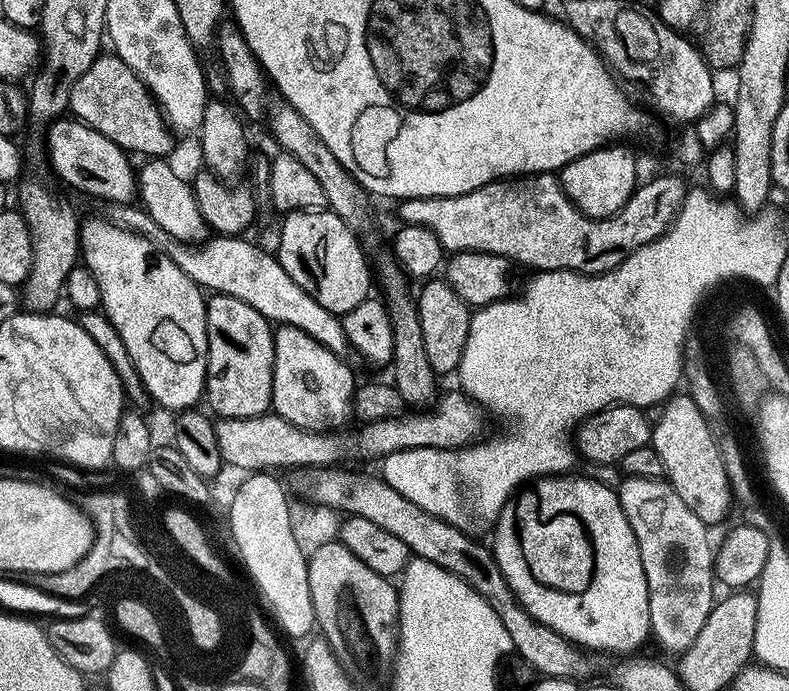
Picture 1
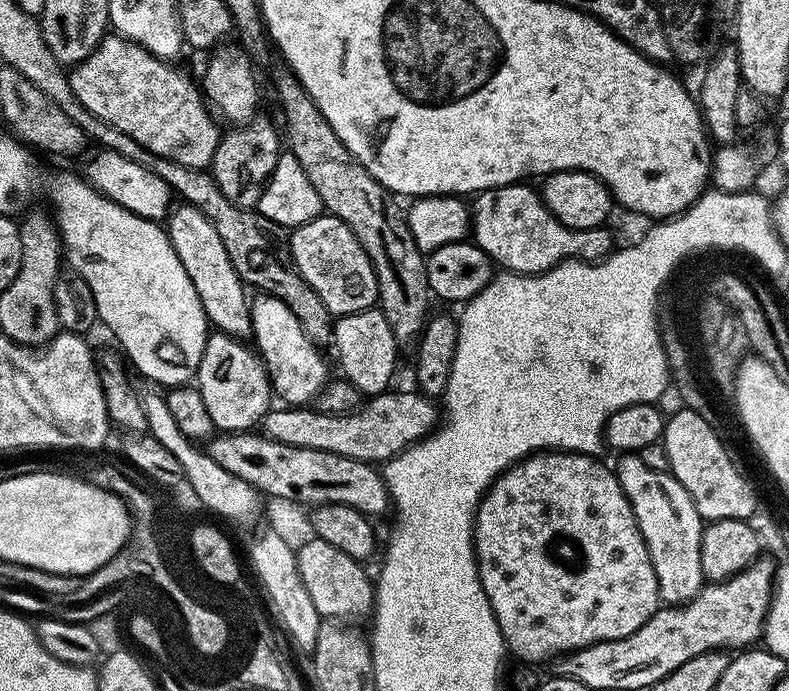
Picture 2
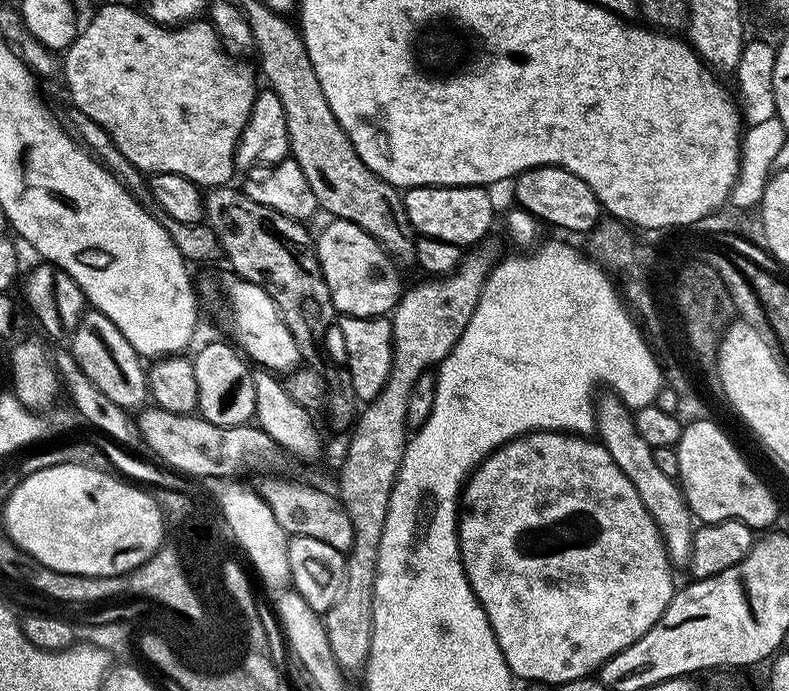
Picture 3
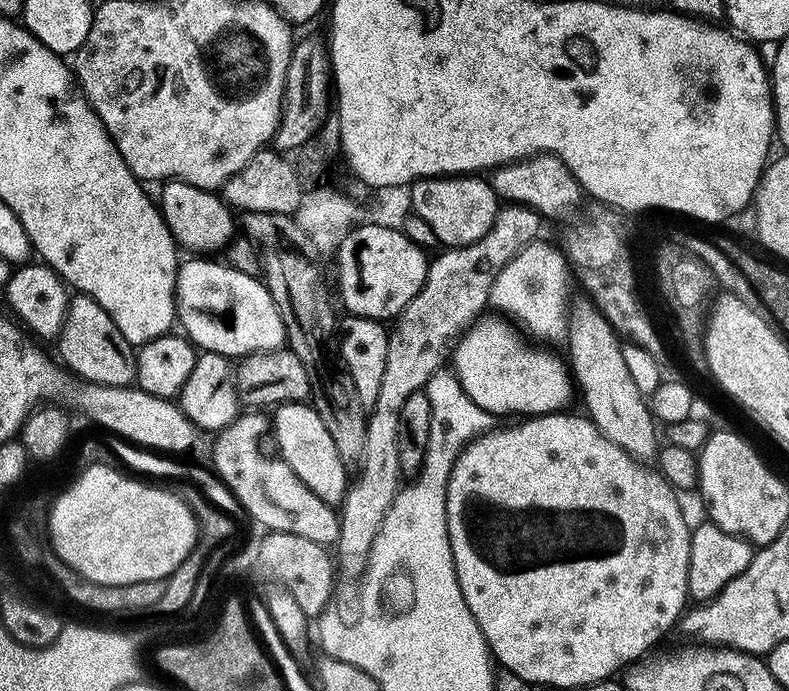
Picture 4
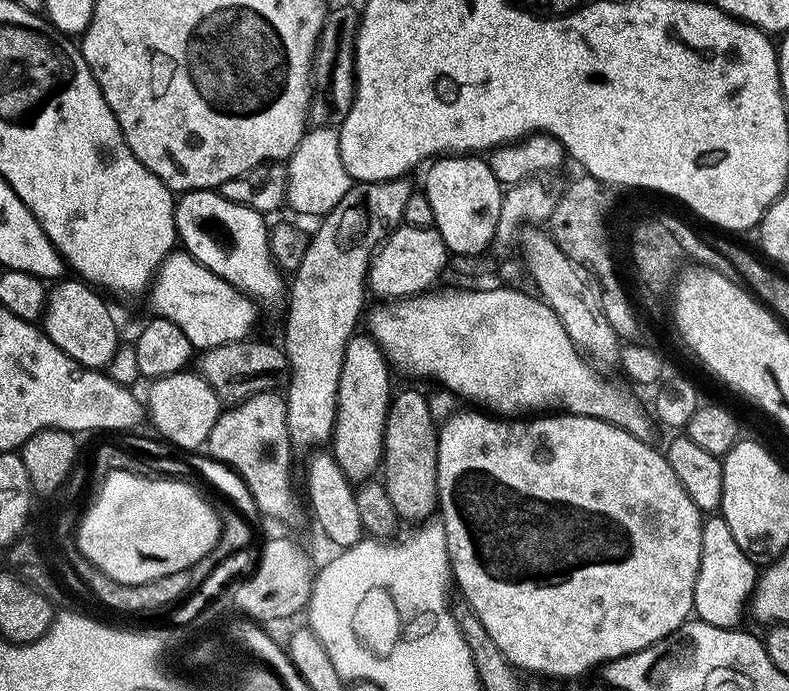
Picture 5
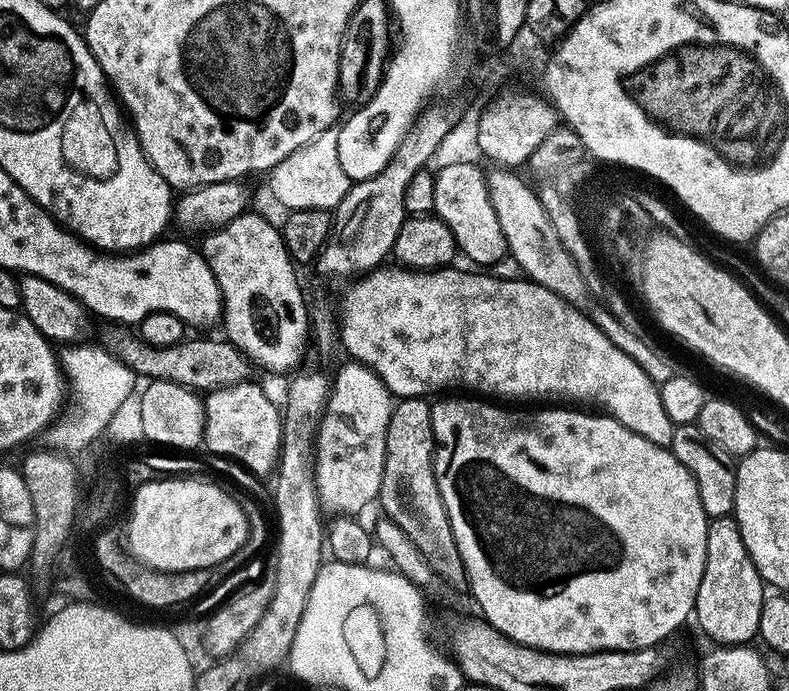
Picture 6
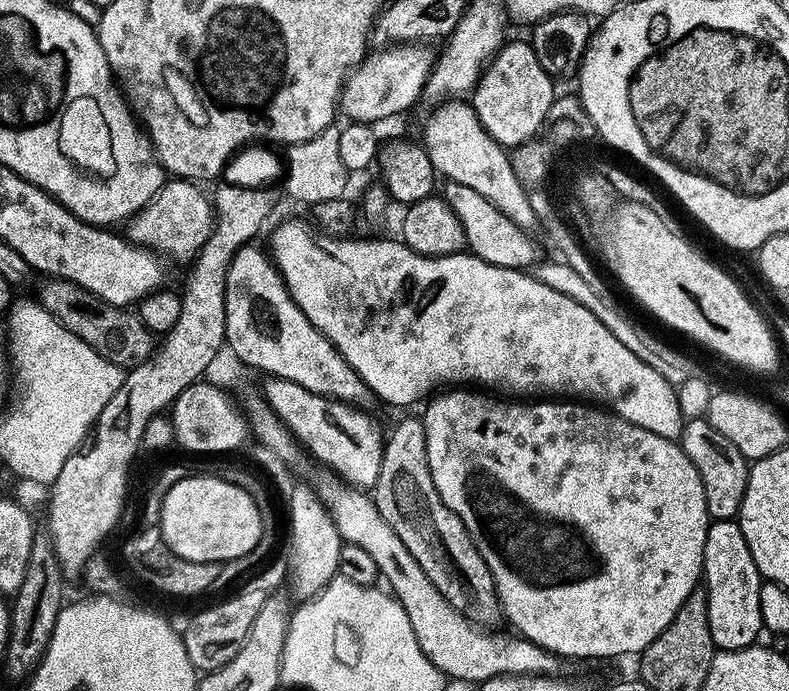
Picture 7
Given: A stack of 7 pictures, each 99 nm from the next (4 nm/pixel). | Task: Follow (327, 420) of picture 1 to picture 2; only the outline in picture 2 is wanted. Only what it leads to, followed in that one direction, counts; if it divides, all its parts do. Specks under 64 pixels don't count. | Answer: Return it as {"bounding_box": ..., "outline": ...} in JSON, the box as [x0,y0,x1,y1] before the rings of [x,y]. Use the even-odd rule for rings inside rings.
{"bounding_box":[251,294,330,406],"outline":[[[260,294],[251,301],[252,336],[256,340],[258,355],[268,370],[268,379],[273,393],[276,392],[288,406],[308,406],[315,401],[316,396],[330,379],[328,364],[317,345],[306,338],[298,318],[276,296]]]}

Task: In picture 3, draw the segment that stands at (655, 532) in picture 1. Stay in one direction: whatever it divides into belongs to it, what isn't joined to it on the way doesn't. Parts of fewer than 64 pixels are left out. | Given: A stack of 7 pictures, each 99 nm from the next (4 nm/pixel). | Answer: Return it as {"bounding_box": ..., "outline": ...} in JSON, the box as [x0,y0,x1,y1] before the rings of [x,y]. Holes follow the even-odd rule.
{"bounding_box":[596,394,694,565],"outline":[[[615,394],[607,395],[601,395],[596,406],[596,432],[599,443],[604,445],[610,458],[614,458],[618,470],[622,470],[622,474],[626,474],[626,478],[634,482],[634,490],[638,490],[638,496],[642,498],[646,510],[654,518],[673,565],[687,565],[692,555],[694,517],[684,500],[684,493],[679,483],[666,478],[658,462],[654,462],[654,450],[648,445],[646,438],[638,434],[636,417],[628,405]]]}

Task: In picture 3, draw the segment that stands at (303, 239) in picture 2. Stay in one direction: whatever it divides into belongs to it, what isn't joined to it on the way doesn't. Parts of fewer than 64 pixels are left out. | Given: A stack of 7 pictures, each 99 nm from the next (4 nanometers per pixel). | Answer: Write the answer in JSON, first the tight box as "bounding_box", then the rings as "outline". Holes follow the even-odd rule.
{"bounding_box":[314,219,402,317],"outline":[[[333,219],[330,223],[332,224],[325,228],[321,236],[315,237],[314,243],[316,257],[326,278],[326,286],[330,286],[330,298],[337,313],[341,317],[387,317],[402,295],[401,269],[381,244],[366,234],[366,230],[362,230],[362,226],[354,226],[354,222],[338,219]]]}

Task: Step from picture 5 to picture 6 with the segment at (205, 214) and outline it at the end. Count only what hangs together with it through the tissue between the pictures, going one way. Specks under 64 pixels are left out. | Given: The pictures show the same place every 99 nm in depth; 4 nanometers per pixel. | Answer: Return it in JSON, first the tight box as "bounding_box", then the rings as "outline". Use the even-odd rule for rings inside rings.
{"bounding_box":[204,210,310,373],"outline":[[[249,210],[221,228],[211,229],[204,238],[204,261],[210,266],[224,299],[223,335],[235,348],[242,350],[242,354],[246,354],[257,369],[288,373],[299,369],[308,344],[310,348],[310,308],[304,305],[304,292],[296,277],[298,268],[283,242],[281,229],[276,224],[272,225],[266,217],[259,216],[255,210]]]}

